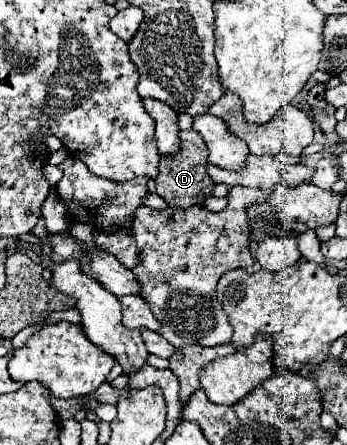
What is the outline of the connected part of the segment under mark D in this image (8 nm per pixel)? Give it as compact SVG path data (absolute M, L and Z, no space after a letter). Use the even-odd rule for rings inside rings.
M193 129L179 131L181 147L175 155L161 157L159 161L159 175L155 179L157 193L169 203L169 207L191 207L191 205L201 205L211 193L213 193L213 183L207 175L205 163L207 163L207 147L201 135Z

